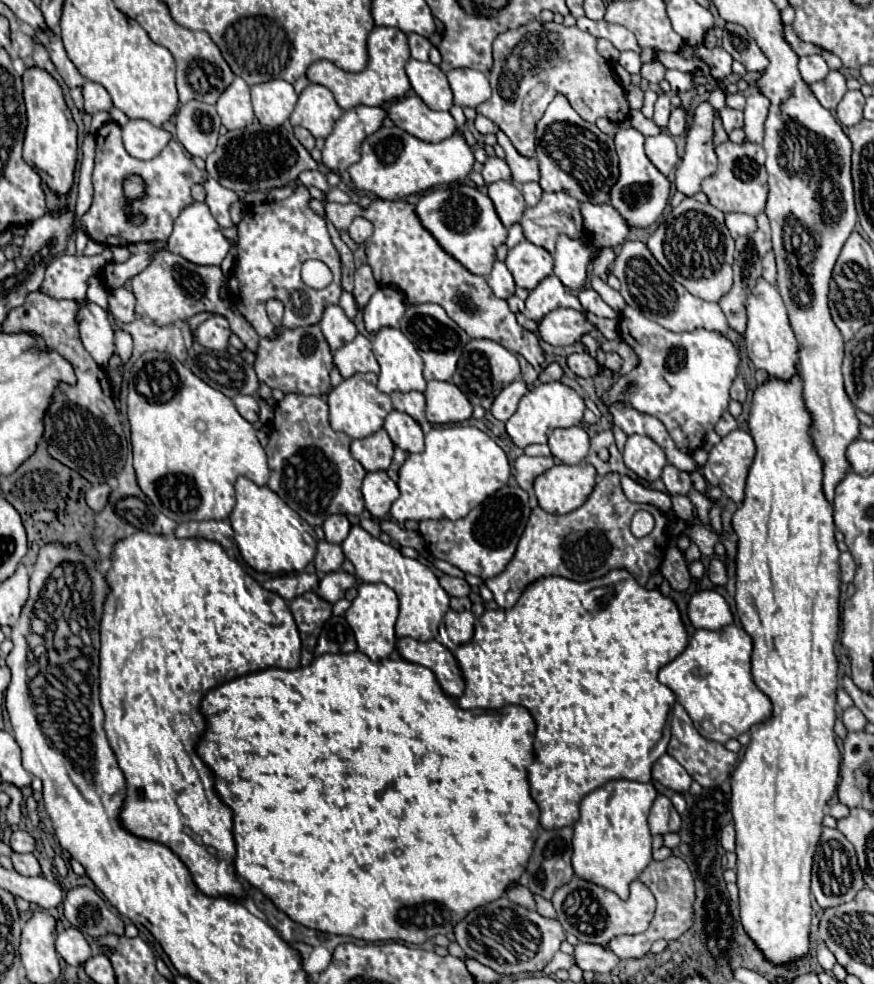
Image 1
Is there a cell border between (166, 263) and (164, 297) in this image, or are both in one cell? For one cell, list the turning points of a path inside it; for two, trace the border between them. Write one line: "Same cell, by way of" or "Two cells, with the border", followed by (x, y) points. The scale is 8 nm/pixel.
Same cell, by way of (161, 280)

